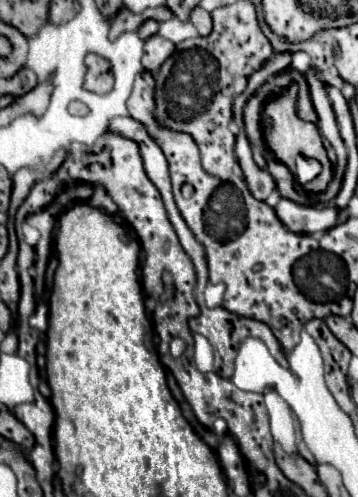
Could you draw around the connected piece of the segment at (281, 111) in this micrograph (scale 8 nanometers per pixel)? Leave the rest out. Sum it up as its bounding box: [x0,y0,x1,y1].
[262,84,332,194]

